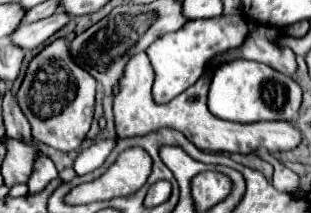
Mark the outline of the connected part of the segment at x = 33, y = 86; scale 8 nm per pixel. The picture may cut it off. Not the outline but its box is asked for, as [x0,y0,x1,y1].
[16,40,96,152]

